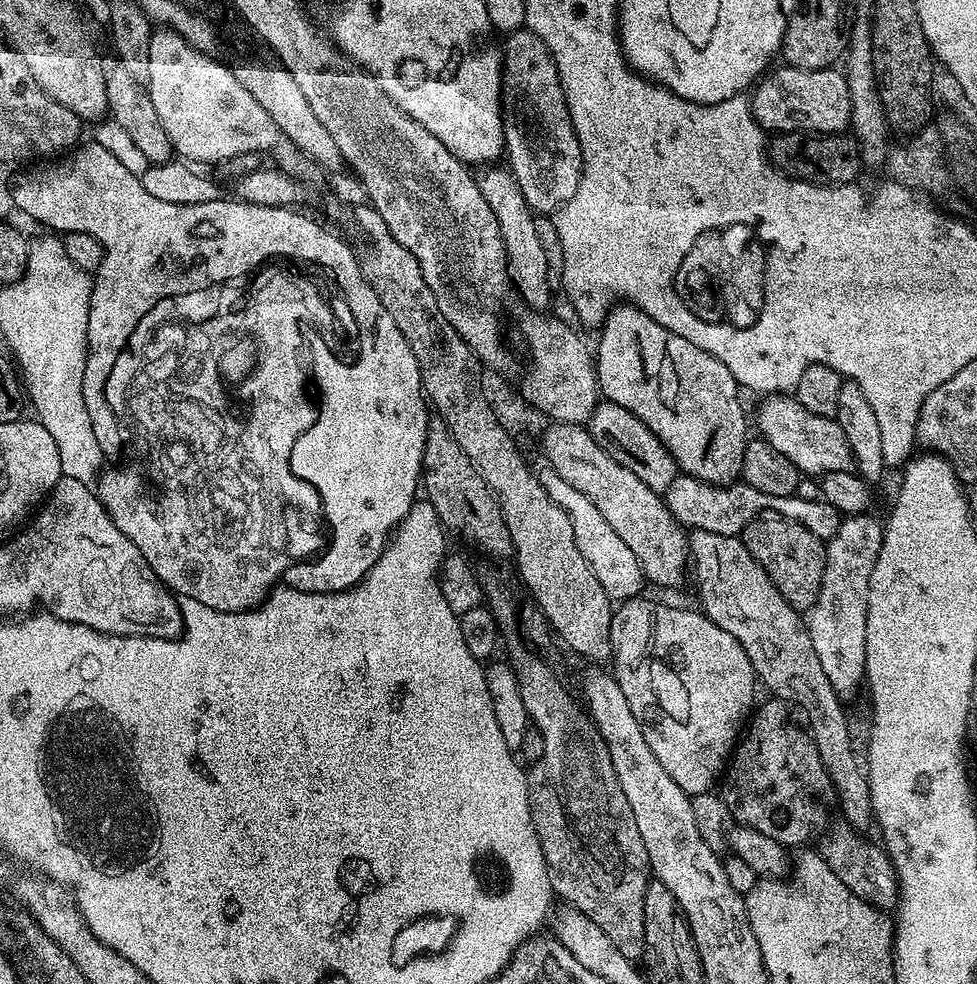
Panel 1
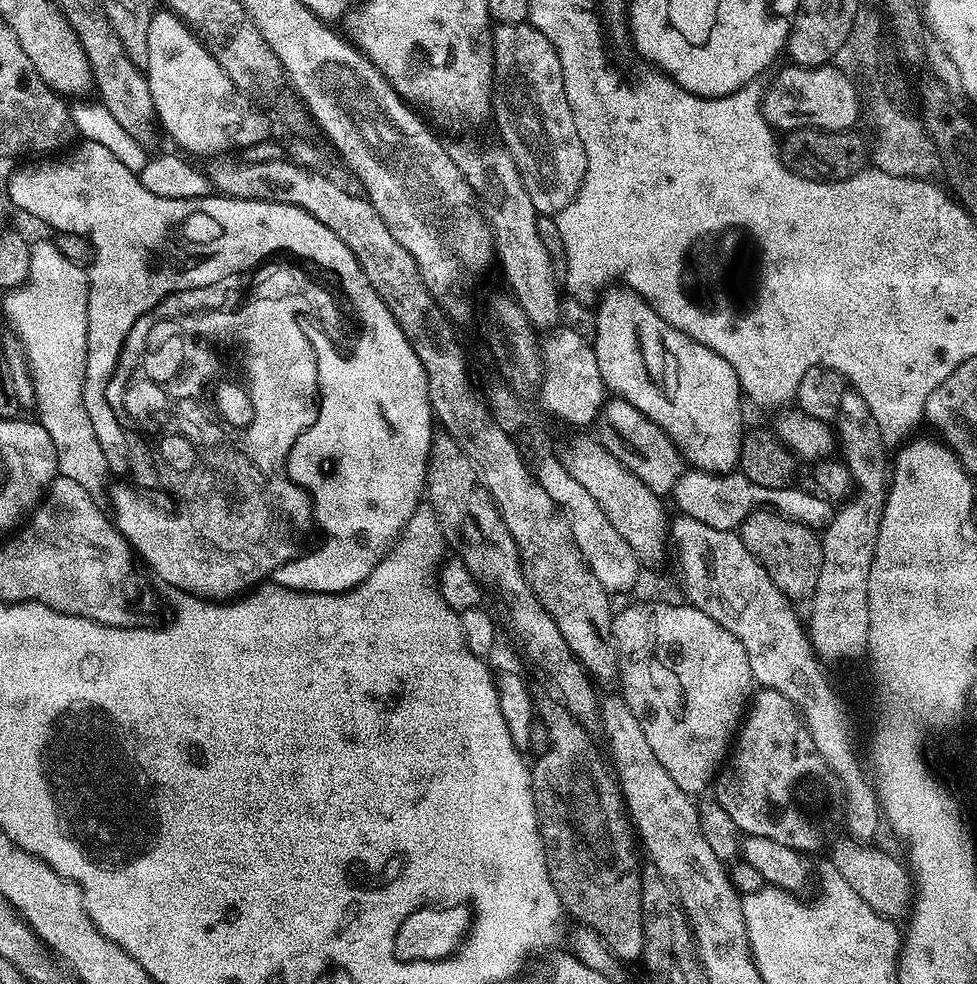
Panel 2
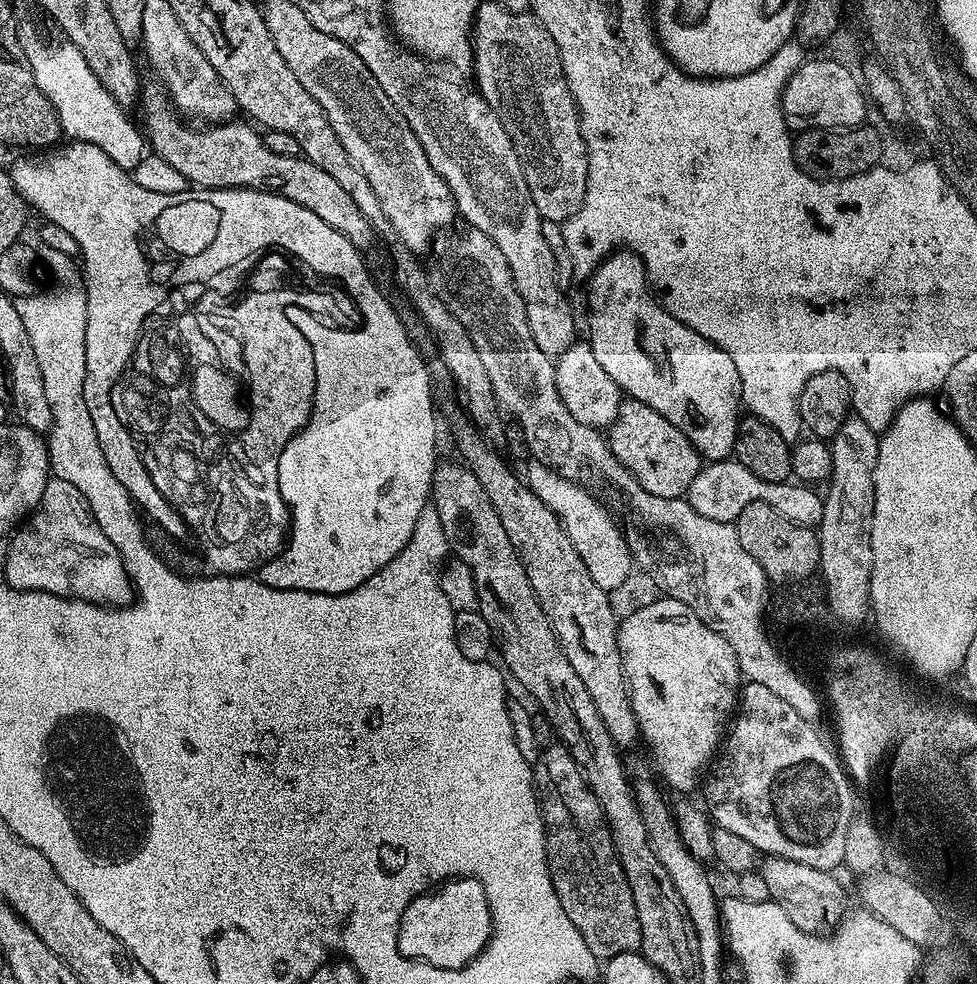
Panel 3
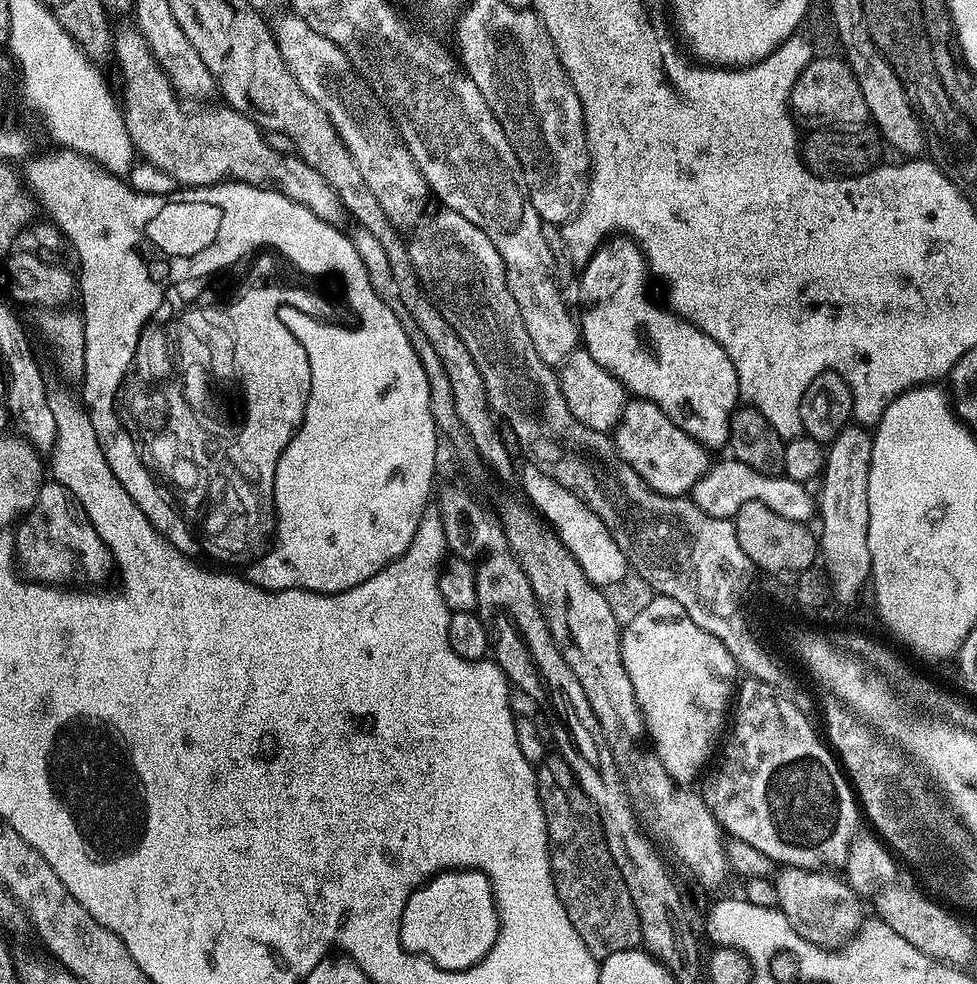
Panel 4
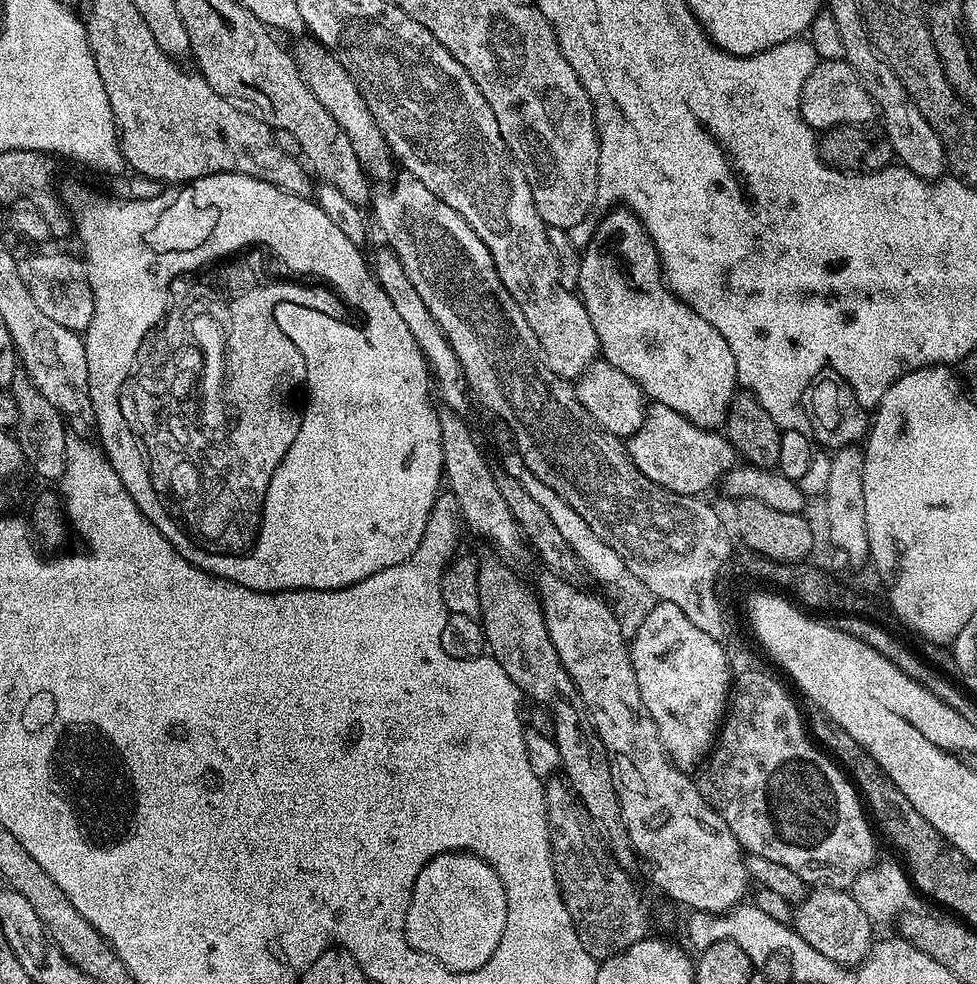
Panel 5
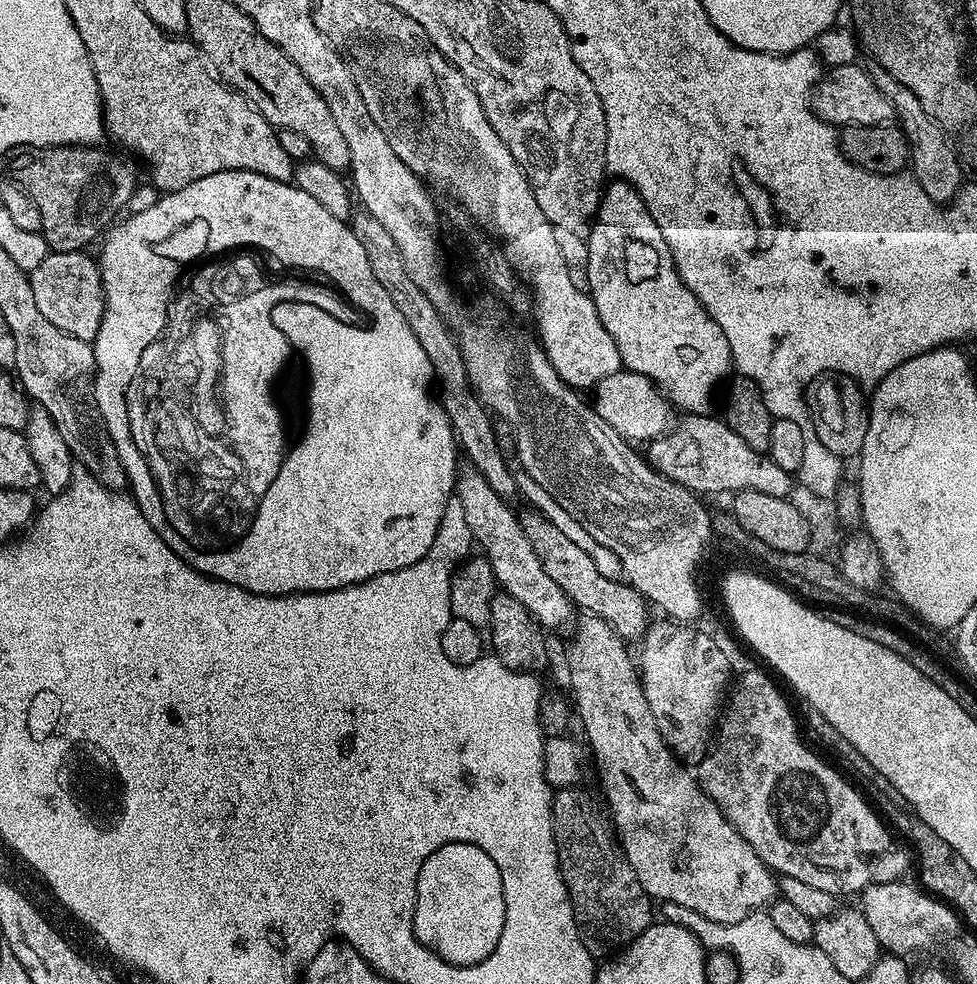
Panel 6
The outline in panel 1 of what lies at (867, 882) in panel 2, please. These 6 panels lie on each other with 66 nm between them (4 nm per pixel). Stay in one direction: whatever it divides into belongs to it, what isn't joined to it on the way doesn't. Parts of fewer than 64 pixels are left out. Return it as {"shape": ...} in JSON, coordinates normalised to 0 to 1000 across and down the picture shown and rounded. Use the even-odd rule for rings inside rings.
{"shape":[[[867,839],[854,841],[842,851],[844,854],[837,859],[837,865],[850,880],[850,884],[854,884],[854,888],[858,888],[858,892],[862,892],[864,899],[874,910],[882,913],[894,923],[916,924],[921,914],[921,897],[917,894],[917,885],[908,866],[900,857],[892,858],[890,855],[883,854],[880,851],[883,849],[877,842]]]}

